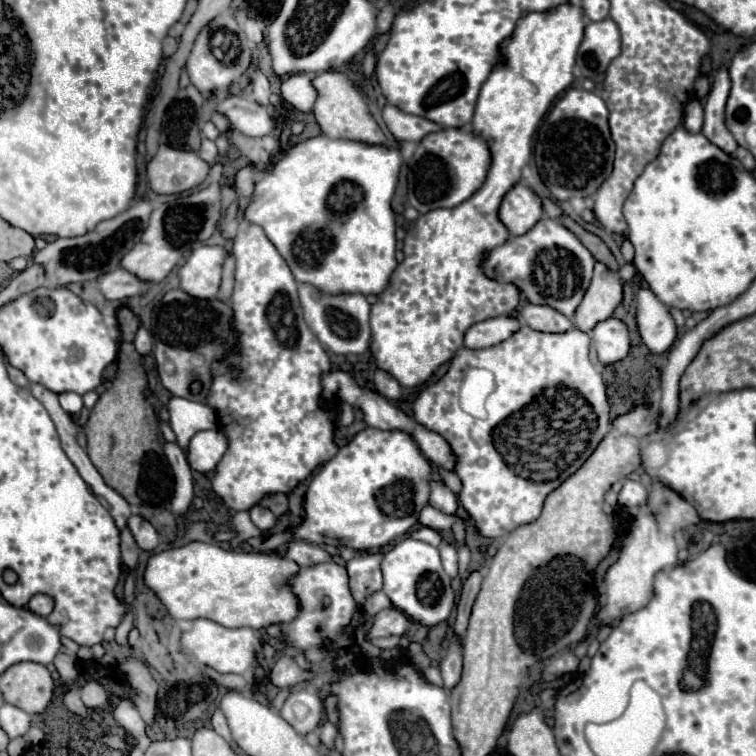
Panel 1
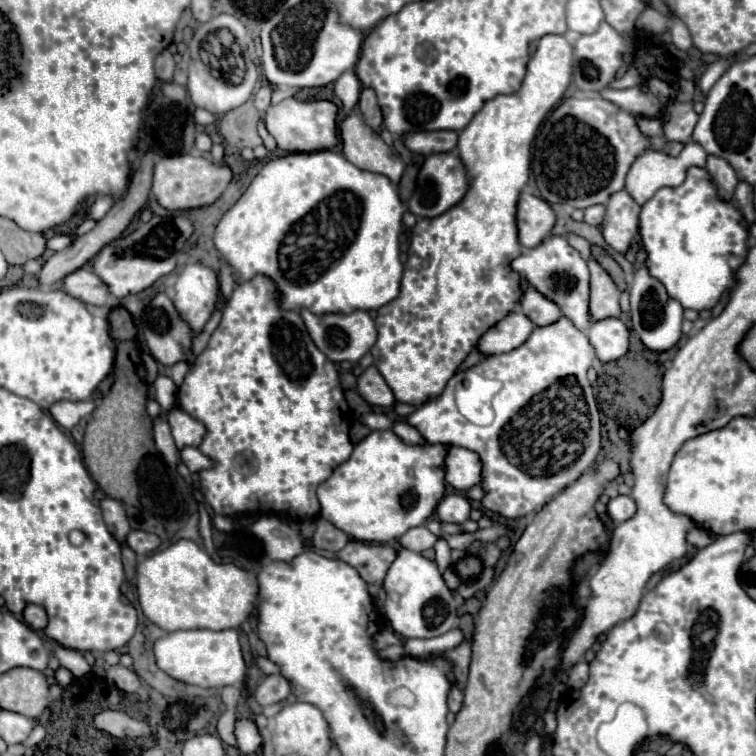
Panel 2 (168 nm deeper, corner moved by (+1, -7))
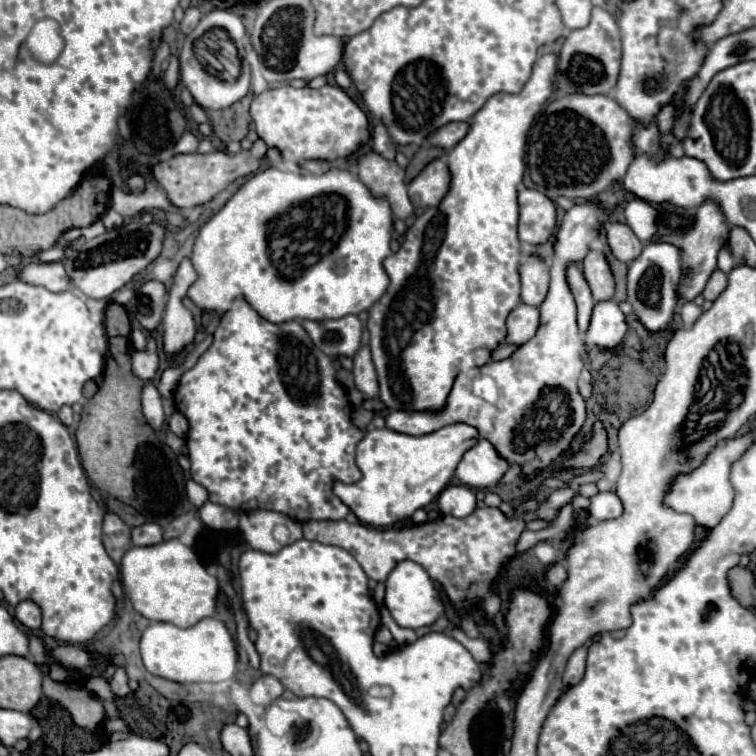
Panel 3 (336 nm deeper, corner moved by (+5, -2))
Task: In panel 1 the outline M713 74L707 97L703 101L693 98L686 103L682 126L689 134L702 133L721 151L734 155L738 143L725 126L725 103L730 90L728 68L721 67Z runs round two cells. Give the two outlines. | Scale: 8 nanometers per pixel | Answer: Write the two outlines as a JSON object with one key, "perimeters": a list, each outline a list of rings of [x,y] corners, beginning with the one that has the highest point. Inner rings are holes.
{"perimeters":[[[[721,67],[713,74],[711,91],[703,100],[704,125],[700,133],[721,151],[734,155],[738,149],[738,143],[725,126],[725,103],[730,90],[728,68]]],[[[693,98],[686,103],[682,126],[689,134],[696,134],[702,131],[704,125],[703,101]]]]}

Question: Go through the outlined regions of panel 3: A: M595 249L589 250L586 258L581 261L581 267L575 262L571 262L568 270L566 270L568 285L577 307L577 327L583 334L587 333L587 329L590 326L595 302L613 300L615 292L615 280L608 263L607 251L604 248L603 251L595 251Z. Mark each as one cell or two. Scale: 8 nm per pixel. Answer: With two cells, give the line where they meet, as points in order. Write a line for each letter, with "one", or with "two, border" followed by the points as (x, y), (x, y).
A: two, border (581, 267), (582, 274), (595, 301)

